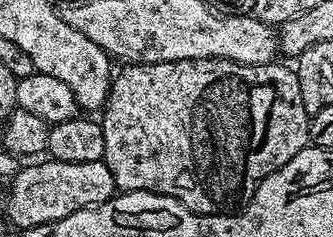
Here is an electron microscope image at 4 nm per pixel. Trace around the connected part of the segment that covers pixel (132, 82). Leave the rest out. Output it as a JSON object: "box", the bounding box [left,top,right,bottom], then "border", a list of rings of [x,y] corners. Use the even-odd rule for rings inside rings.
{"box":[100,58,310,216],"border":[[[210,58],[208,60],[168,60],[167,62],[159,62],[158,64],[134,64],[130,63],[121,73],[112,77],[109,86],[109,99],[105,101],[103,115],[105,120],[100,121],[103,130],[103,146],[105,147],[105,155],[103,157],[106,166],[111,170],[111,174],[115,178],[118,189],[121,192],[154,192],[160,196],[170,196],[173,200],[178,200],[184,208],[189,208],[192,212],[199,213],[200,216],[216,216],[218,214],[229,214],[238,206],[244,205],[255,194],[255,190],[259,187],[272,172],[279,171],[283,166],[287,166],[287,162],[291,162],[291,158],[295,158],[295,154],[299,154],[305,148],[310,147],[309,143],[309,117],[310,112],[303,106],[303,94],[299,90],[299,78],[296,71],[292,67],[284,68],[281,62],[272,64],[240,64],[234,60],[218,60]]]}

